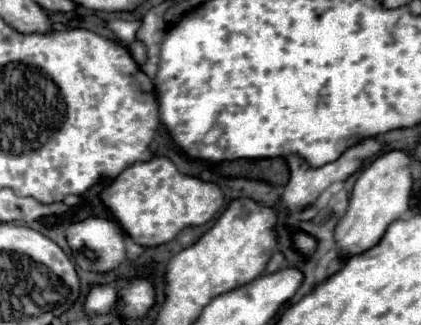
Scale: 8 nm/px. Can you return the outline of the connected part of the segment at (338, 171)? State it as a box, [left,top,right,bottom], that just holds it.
[283,139,381,211]

